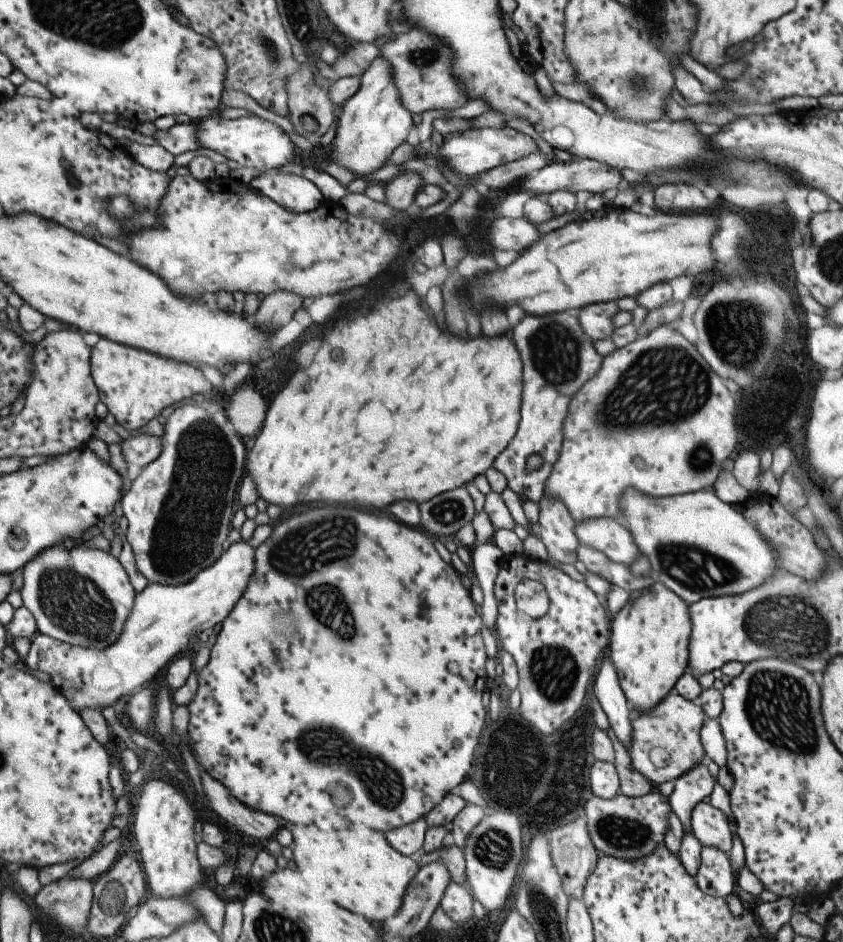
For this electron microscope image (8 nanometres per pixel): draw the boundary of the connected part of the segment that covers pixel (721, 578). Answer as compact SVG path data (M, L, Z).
M625 488L617 504L621 514L615 520L631 534L637 550L647 558L653 580L661 582L687 605L701 598L743 594L761 586L777 572L777 558L771 544L736 511L736 507L717 499L713 490L655 497L641 494L635 488Z

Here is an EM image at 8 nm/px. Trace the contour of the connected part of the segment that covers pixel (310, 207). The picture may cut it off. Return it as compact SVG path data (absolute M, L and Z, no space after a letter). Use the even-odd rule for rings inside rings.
M267 171L250 180L247 185L295 214L313 212L324 202L320 190L313 182L295 174Z

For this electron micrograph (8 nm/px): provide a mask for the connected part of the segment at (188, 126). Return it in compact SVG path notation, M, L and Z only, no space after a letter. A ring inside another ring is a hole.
M175 122L167 130L155 130L151 136L157 146L167 150L169 154L177 156L183 152L195 152L199 148L197 142L197 124L194 122Z

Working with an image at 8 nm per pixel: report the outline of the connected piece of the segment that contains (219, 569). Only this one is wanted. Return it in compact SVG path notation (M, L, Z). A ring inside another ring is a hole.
M240 539L229 544L211 566L197 572L189 582L179 586L148 584L136 593L117 642L101 649L85 648L59 642L37 631L30 639L25 664L29 670L47 673L47 684L61 692L73 712L80 714L84 709L101 712L125 694L149 684L151 676L155 676L167 660L177 656L189 638L201 632L208 634L212 626L222 623L245 590L251 574L253 548Z

